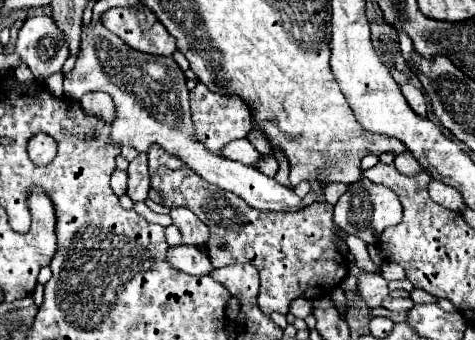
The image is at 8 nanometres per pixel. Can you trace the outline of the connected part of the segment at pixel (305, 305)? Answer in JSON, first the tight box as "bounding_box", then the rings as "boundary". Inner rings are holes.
{"bounding_box":[290,298,312,318],"boundary":[[[298,298],[290,304],[290,314],[294,314],[296,318],[306,318],[308,314],[312,314],[312,302],[310,300],[304,300],[304,298]]]}

